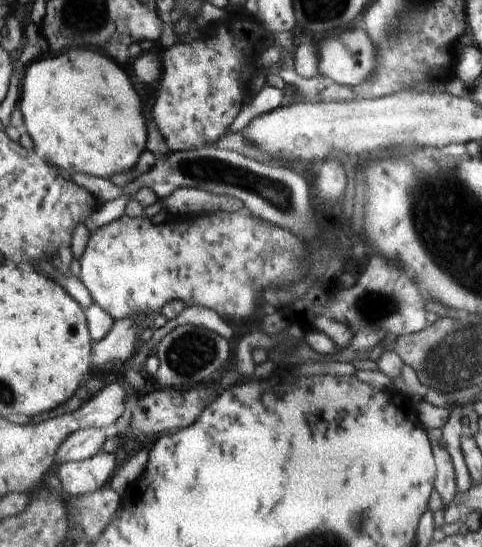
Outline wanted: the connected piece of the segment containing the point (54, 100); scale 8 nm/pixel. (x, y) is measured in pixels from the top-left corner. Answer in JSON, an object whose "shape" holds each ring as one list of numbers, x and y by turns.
{"shape":[[80,48,58,54,54,58,36,59,23,69,23,73,18,107,22,112,25,132,32,139,37,155,44,154,48,162,68,174,86,172,102,178,128,172,136,166,136,160,144,152,148,140,146,118,130,78,120,70,116,62,104,54,98,54,96,50]]}

